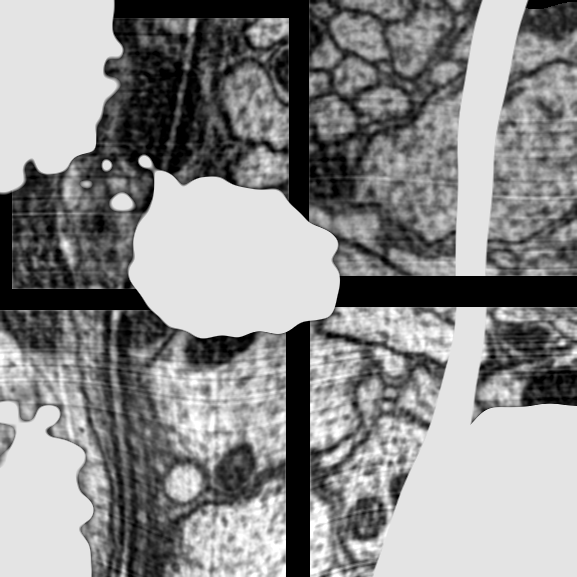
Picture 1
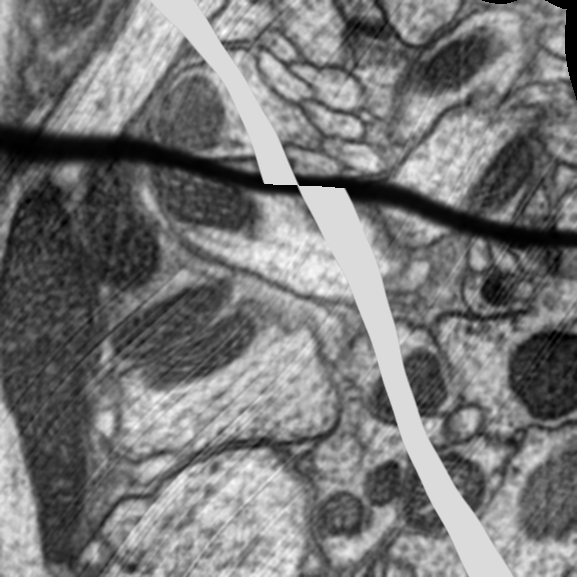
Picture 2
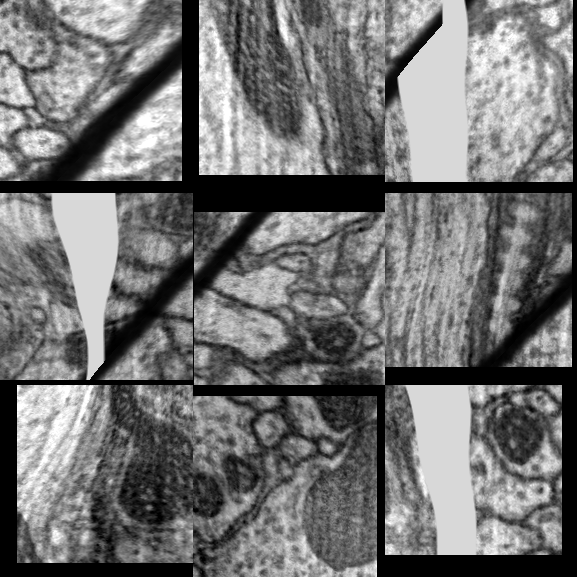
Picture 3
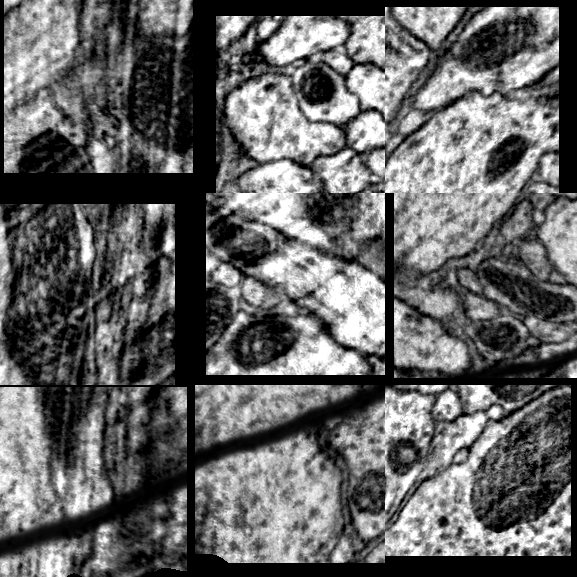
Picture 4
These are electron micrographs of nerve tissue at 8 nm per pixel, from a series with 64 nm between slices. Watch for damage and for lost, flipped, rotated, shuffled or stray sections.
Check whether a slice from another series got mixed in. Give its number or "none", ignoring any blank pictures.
none

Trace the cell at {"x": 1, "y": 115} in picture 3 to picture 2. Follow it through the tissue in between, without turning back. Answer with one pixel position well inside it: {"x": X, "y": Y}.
{"x": 324, "y": 120}

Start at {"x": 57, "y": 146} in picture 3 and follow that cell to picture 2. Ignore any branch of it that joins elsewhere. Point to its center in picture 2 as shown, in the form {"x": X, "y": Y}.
{"x": 363, "y": 157}

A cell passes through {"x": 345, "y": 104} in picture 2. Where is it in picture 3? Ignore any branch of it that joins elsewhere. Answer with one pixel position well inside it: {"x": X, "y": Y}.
{"x": 0, "y": 79}

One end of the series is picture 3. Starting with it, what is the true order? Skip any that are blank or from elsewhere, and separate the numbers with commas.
3, 1, 4, 2

